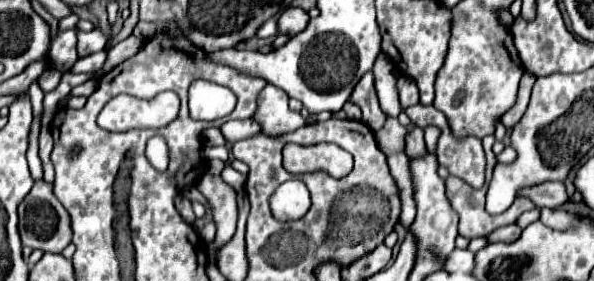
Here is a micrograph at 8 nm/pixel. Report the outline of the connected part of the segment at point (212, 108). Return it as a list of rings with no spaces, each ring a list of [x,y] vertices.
[[[194,80],[190,86],[190,116],[196,120],[216,120],[228,116],[235,108],[237,98],[226,87],[208,82]]]

